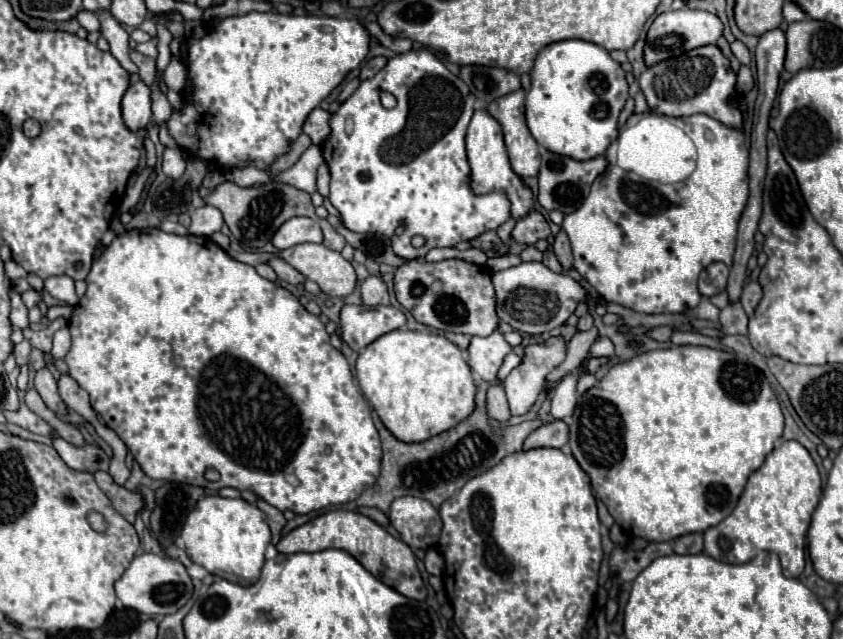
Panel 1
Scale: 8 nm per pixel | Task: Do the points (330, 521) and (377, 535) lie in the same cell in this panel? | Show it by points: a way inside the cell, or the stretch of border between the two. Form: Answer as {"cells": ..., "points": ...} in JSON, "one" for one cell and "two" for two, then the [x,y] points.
{"cells":"one","points":[[344,518],[366,534]]}

